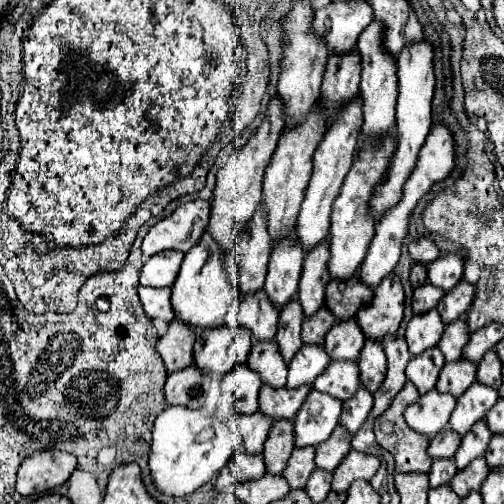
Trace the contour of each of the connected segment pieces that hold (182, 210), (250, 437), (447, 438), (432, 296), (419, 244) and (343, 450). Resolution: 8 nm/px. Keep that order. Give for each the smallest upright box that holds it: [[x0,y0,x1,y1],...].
[[142,200,210,258],[238,412,272,454],[428,430,460,458],[412,284,444,314],[408,238,438,264],[316,424,352,472]]

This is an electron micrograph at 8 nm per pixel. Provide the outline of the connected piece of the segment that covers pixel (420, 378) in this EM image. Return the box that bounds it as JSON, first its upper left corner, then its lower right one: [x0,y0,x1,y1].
[406,348,444,394]

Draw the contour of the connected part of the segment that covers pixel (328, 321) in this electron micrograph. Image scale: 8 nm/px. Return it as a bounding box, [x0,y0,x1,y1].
[302,304,336,344]

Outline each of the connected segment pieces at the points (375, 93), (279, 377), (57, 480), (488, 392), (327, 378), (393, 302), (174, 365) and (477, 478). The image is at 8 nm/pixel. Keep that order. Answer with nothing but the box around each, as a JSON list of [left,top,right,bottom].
[[356,20,398,138],[248,340,288,388],[16,450,76,496],[450,382,498,436],[314,360,360,400],[356,272,404,340],[156,320,196,372],[450,458,490,498]]

